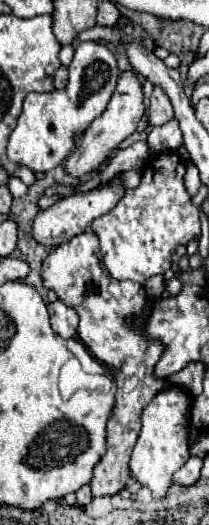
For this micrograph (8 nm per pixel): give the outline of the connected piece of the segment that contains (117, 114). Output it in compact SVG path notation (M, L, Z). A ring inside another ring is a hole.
M123 70L119 80L117 80L117 88L105 108L105 112L93 120L93 124L85 130L79 146L73 150L73 154L67 158L67 162L63 164L63 168L71 174L71 176L83 176L91 170L95 170L107 156L111 150L115 150L127 136L131 136L137 128L137 122L141 120L145 108L143 108L143 86L139 82L139 76L131 70Z

